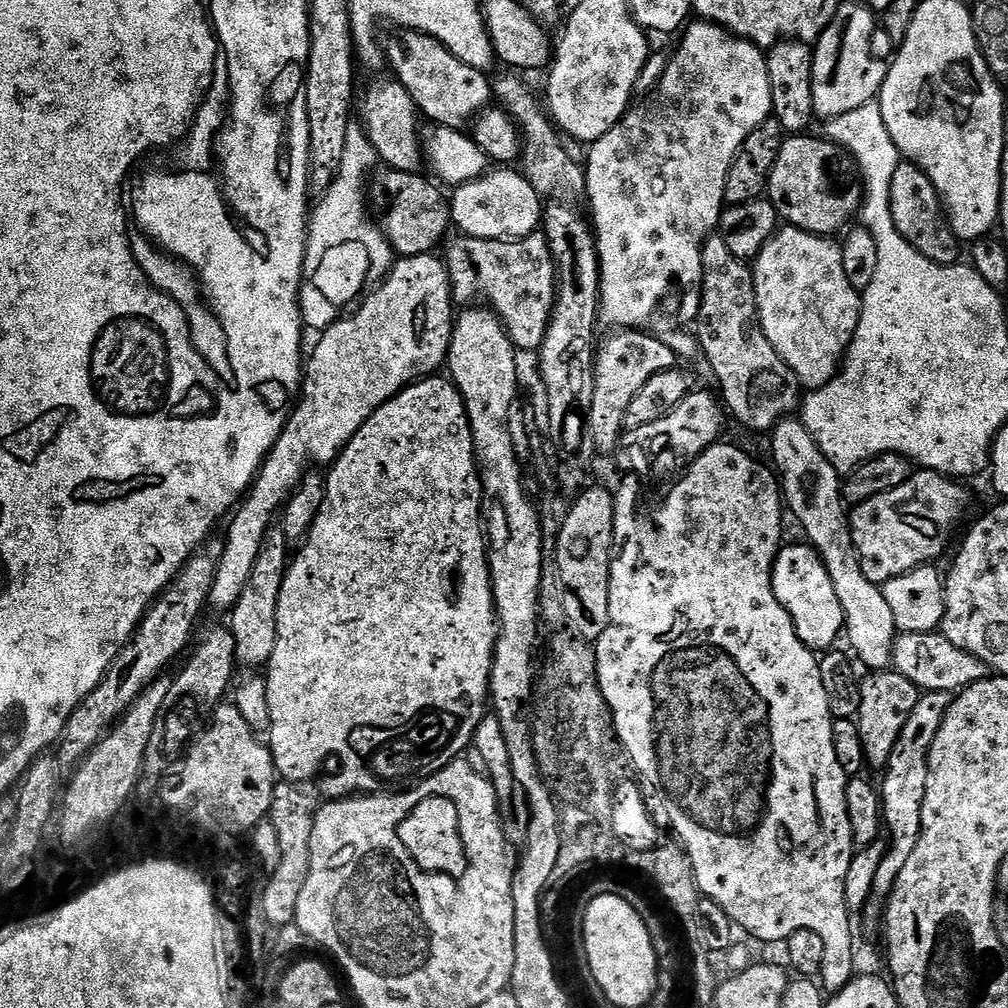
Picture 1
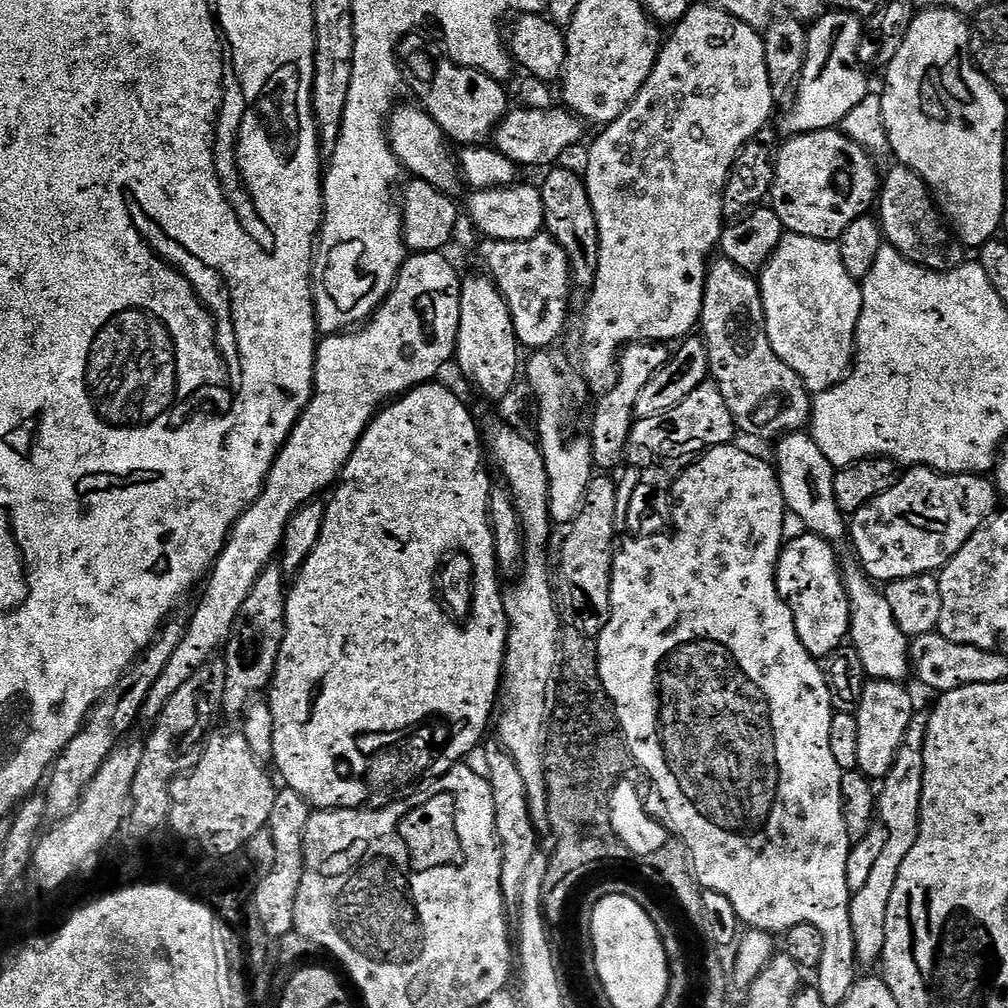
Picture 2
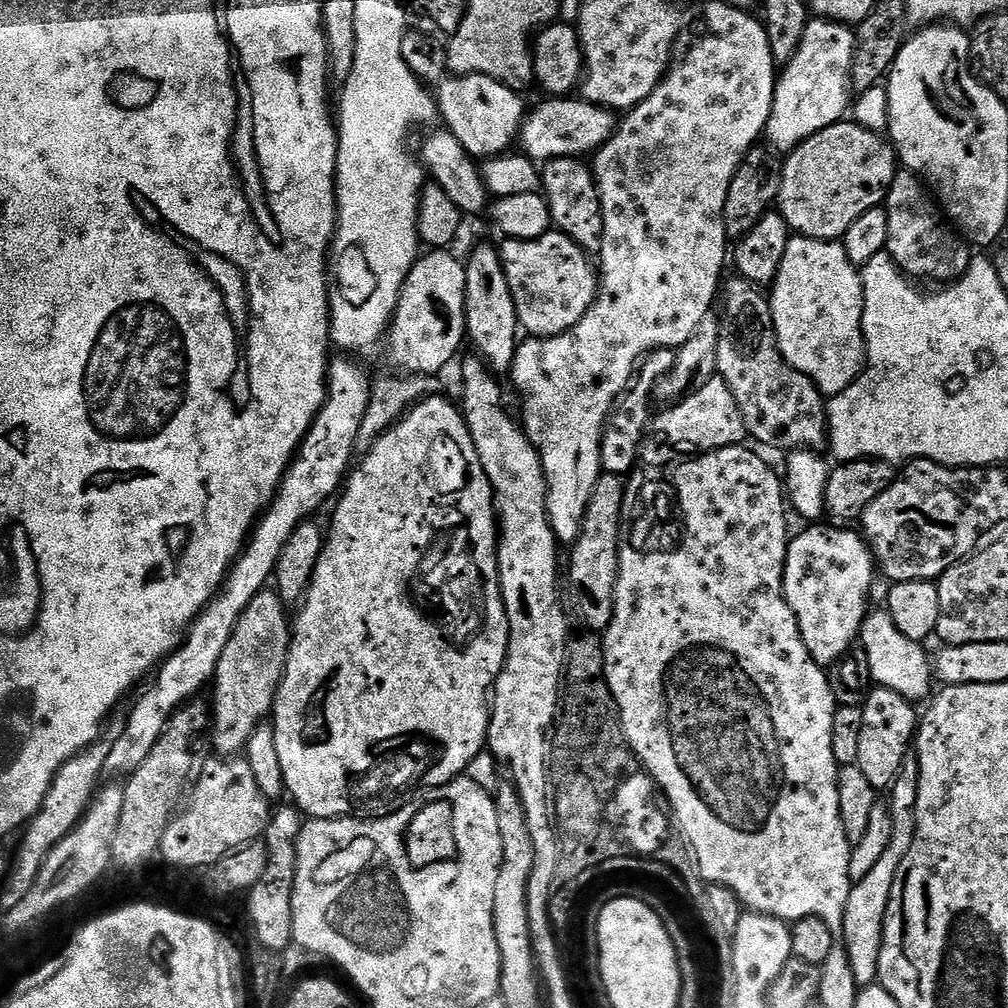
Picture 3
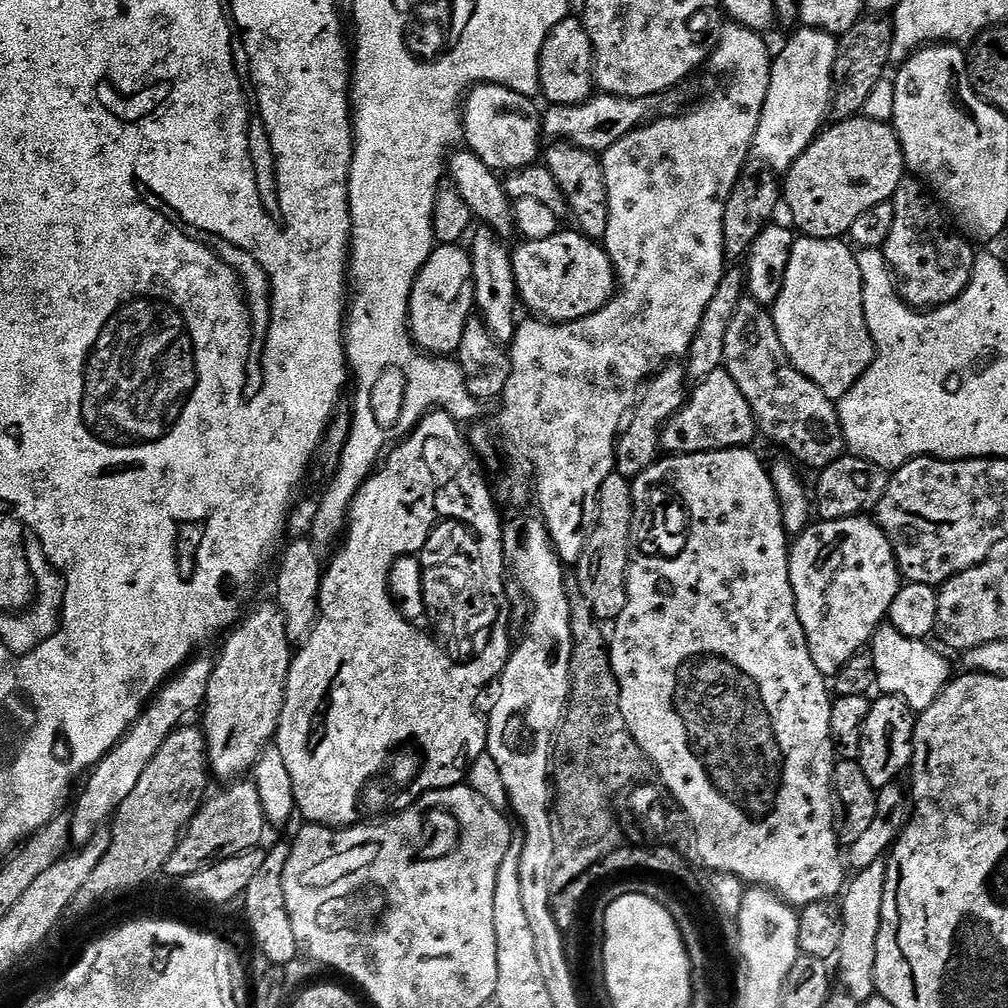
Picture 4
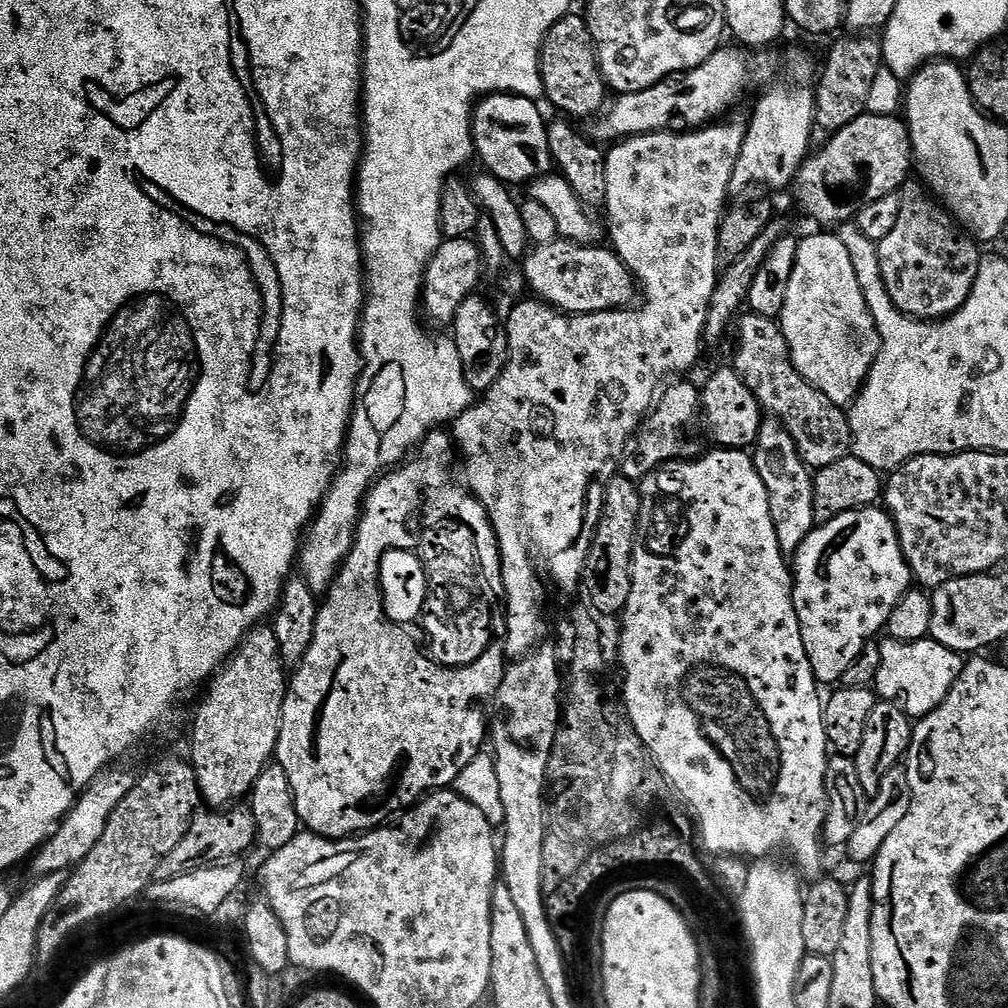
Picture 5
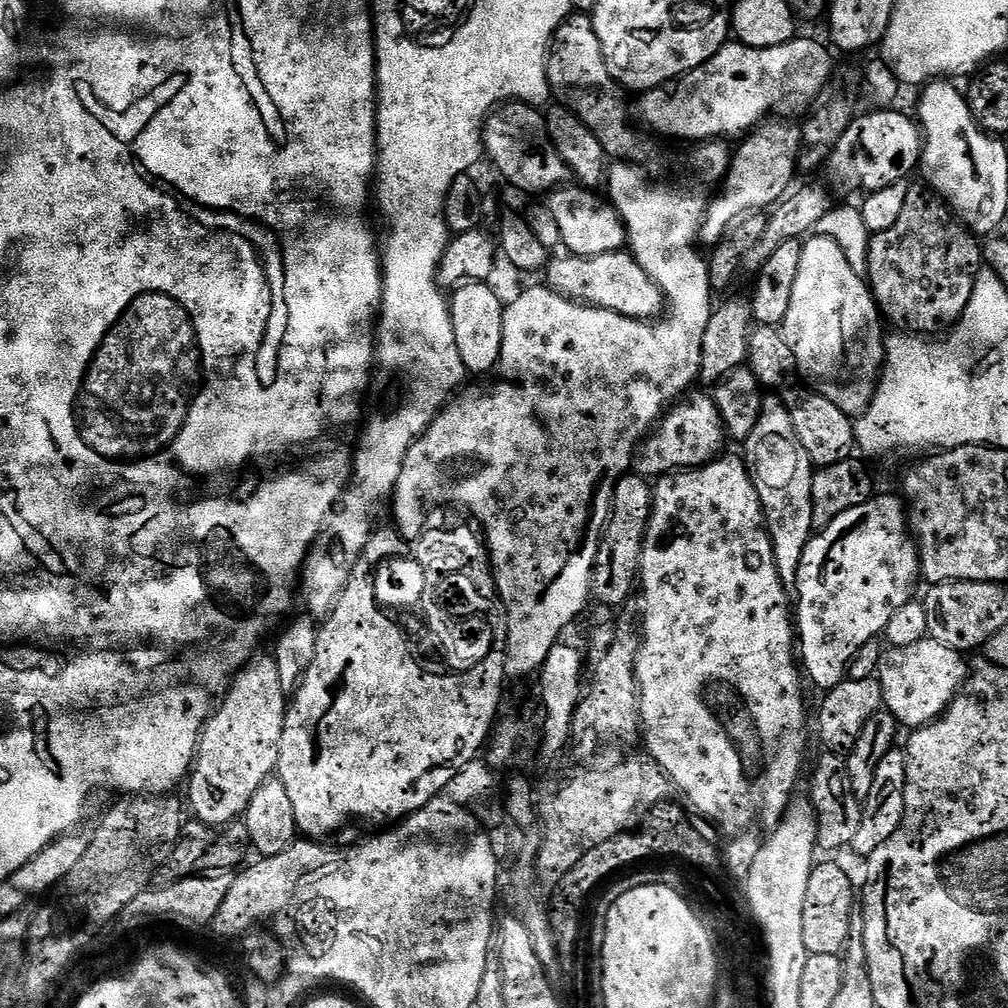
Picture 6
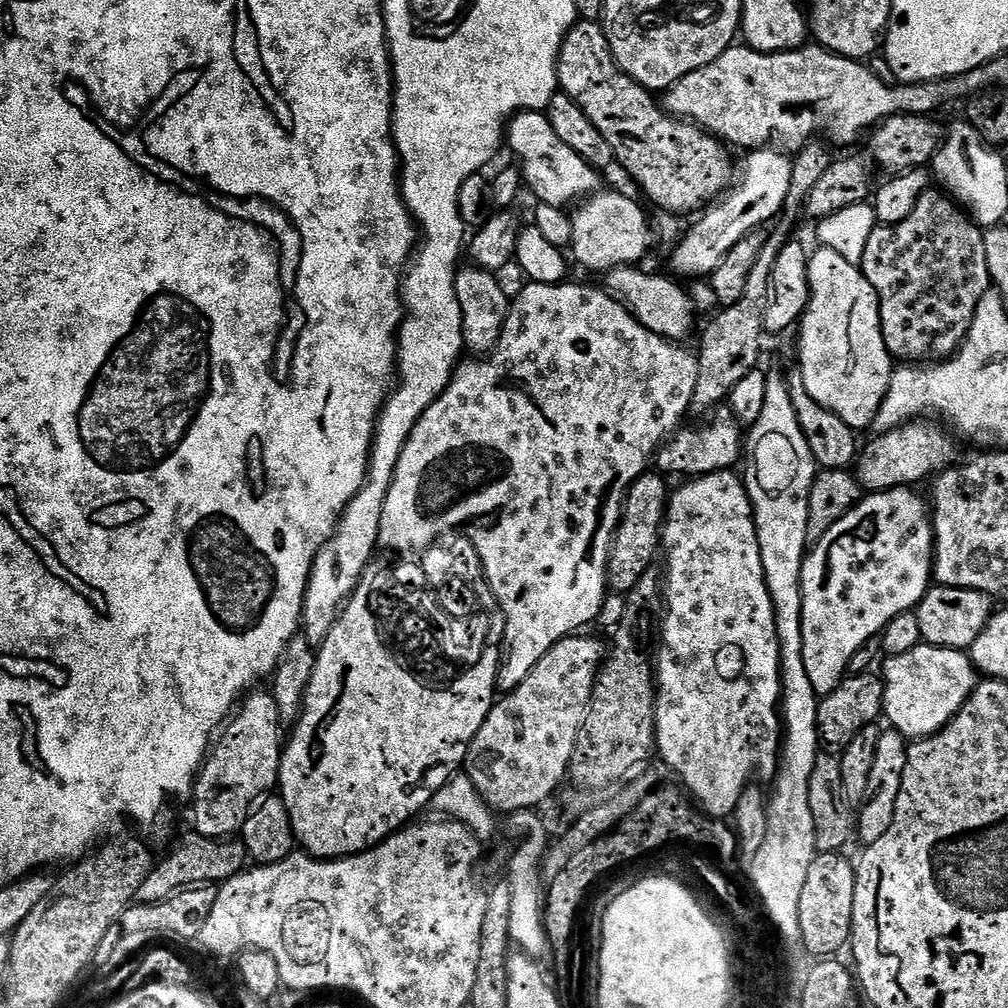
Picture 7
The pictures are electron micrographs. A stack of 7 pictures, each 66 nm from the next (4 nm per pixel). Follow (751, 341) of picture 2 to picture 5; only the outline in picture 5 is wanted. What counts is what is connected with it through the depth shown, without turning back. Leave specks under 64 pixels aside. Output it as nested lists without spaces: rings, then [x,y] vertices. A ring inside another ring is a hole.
[[[744,314],[739,317],[735,325],[734,336],[735,332],[736,361],[734,361],[734,367],[736,373],[740,375],[742,382],[746,382],[746,386],[750,386],[750,394],[758,398],[761,409],[771,419],[779,420],[780,425],[790,434],[790,438],[794,438],[794,446],[798,446],[798,454],[805,466],[810,470],[819,470],[826,466],[834,466],[834,462],[842,462],[842,458],[846,458],[852,452],[852,431],[848,421],[848,412],[841,405],[830,402],[830,398],[826,398],[822,390],[810,386],[810,382],[800,377],[779,323],[770,316]]]

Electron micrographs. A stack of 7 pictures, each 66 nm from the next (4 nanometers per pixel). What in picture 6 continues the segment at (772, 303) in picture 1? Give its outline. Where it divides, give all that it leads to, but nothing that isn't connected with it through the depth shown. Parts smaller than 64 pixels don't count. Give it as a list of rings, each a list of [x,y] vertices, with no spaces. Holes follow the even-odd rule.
[[[816,234],[805,239],[803,246],[794,298],[782,331],[796,355],[797,369],[817,384],[813,385],[821,396],[855,418],[870,406],[882,371],[886,339],[886,332],[880,329],[882,313],[868,280],[846,262],[838,242]]]

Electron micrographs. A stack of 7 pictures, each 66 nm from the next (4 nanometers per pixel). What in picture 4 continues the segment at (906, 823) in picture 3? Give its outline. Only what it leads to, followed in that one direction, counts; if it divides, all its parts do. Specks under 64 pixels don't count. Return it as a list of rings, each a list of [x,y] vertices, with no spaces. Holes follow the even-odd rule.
[[[879,859],[868,867],[859,869],[855,878],[847,883],[840,900],[840,916],[843,918],[842,946],[836,951],[834,964],[840,967],[838,972],[838,984],[843,991],[861,1002],[871,1000],[877,995],[876,991],[876,959],[878,958],[878,930],[881,929],[882,899],[885,893],[885,880],[888,873],[887,861]]]

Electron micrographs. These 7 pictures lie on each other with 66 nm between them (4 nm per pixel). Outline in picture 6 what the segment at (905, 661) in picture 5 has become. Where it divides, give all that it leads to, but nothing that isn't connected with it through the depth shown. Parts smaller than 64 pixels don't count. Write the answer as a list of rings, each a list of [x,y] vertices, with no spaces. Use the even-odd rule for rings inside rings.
[[[931,638],[905,648],[889,647],[881,655],[878,669],[884,708],[897,725],[904,727],[905,724],[908,730],[925,728],[937,720],[952,705],[952,699],[964,687],[969,675],[969,661],[961,653]]]

